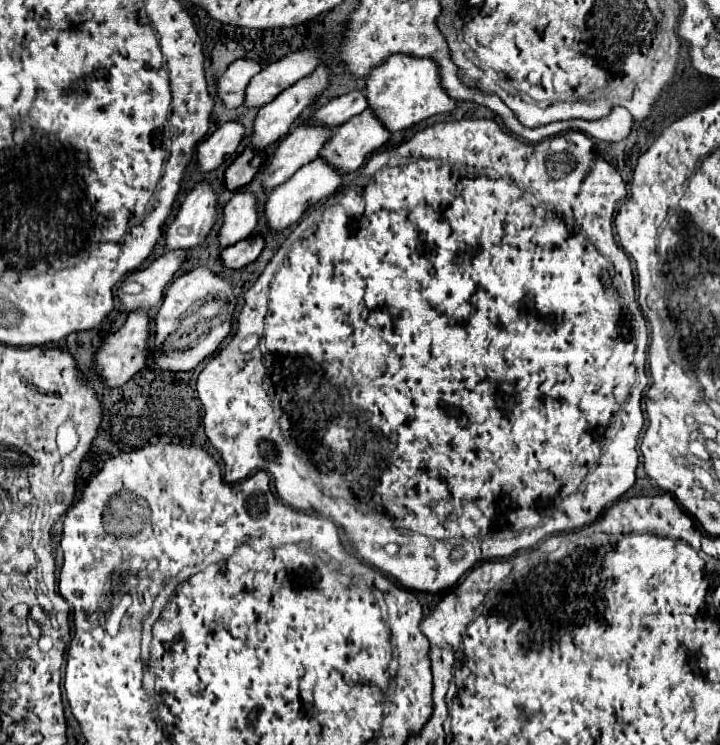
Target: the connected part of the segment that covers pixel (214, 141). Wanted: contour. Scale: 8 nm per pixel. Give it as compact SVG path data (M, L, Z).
M238 121L224 123L218 127L206 141L202 141L196 149L196 167L202 173L210 173L218 169L224 161L228 161L236 147L240 145L244 135L244 125Z

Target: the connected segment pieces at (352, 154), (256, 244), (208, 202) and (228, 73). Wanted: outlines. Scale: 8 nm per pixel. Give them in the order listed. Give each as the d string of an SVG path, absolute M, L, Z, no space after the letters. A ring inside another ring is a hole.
M366 109L340 125L340 129L336 127L318 157L338 173L350 173L356 171L378 147L382 147L388 137L390 133L386 127L382 127L382 123Z
M250 237L250 239L244 239L244 241L232 245L232 247L226 247L220 253L220 261L226 269L242 269L244 265L258 259L262 247L264 247L262 237Z
M208 181L198 183L164 229L164 249L180 251L200 245L218 219L216 193Z
M238 59L236 63L232 63L218 79L218 87L216 87L216 95L222 101L222 105L228 109L238 107L238 103L242 103L244 99L244 89L250 77L254 77L260 69L262 63L254 59Z

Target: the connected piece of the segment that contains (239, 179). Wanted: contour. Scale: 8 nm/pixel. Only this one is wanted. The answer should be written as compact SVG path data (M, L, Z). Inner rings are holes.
M244 149L244 153L238 155L234 159L234 163L226 169L224 187L228 191L236 191L236 189L242 189L244 185L248 185L252 181L252 177L258 173L262 161L264 161L264 157L260 157L260 153L256 153L254 149Z

